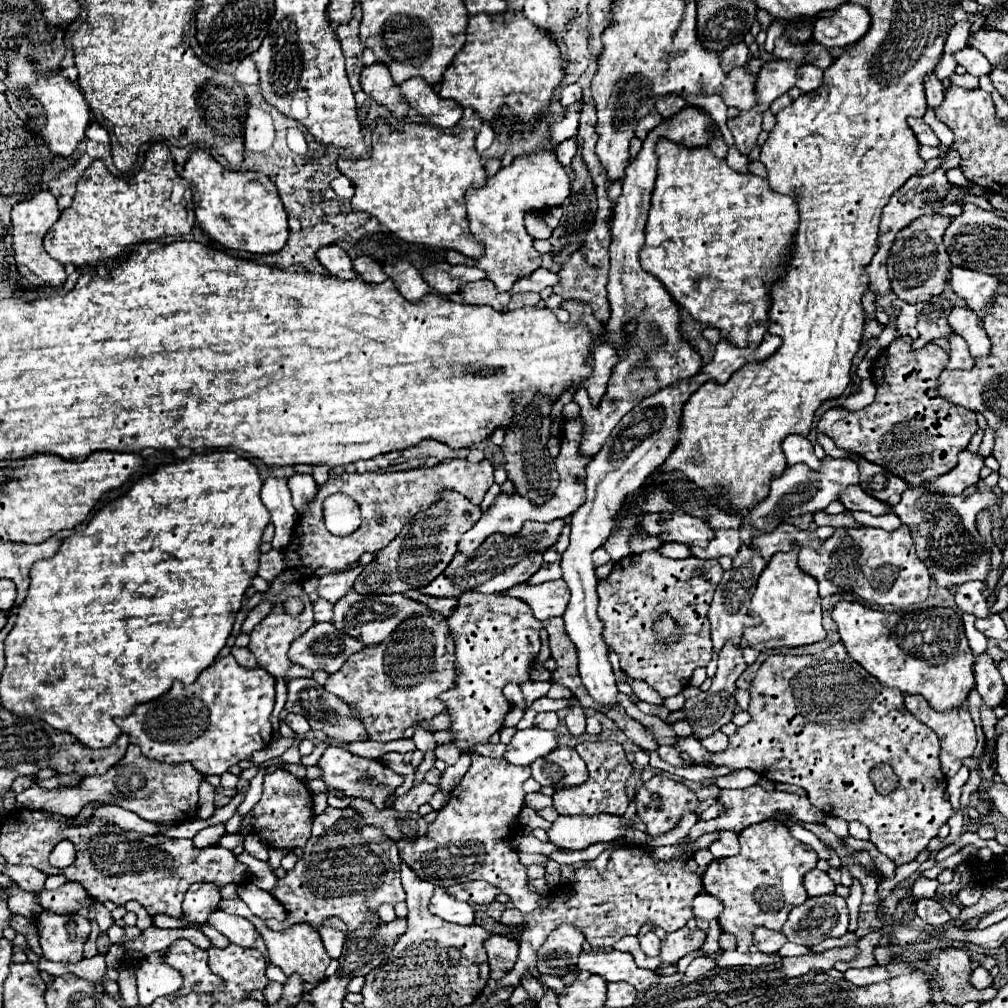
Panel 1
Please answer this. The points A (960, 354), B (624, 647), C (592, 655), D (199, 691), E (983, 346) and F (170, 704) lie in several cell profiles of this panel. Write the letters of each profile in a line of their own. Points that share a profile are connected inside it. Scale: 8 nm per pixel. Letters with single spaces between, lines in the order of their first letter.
A
B
C
D F
E

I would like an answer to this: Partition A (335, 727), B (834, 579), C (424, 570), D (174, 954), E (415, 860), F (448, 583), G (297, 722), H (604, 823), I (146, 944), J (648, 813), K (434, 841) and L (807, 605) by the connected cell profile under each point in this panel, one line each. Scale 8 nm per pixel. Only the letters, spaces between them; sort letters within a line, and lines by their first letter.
A
B
C
D
E K
F
G
H
I
J
L

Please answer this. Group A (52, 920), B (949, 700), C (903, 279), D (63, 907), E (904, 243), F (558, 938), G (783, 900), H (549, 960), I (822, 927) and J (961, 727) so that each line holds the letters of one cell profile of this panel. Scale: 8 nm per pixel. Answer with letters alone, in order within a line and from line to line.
A
B
C E
D
F H
G
I
J

